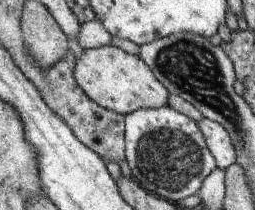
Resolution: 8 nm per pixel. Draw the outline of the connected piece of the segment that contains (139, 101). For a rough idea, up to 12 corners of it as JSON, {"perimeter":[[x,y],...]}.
{"perimeter":[[85,48],[73,70],[83,93],[126,116],[168,105],[136,54]]}

